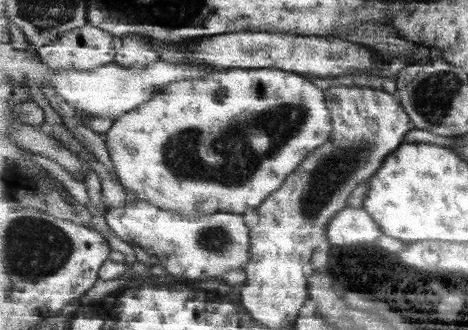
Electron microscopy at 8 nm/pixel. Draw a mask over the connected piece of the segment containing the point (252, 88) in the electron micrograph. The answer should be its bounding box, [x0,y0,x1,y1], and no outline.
[106,69,333,216]

